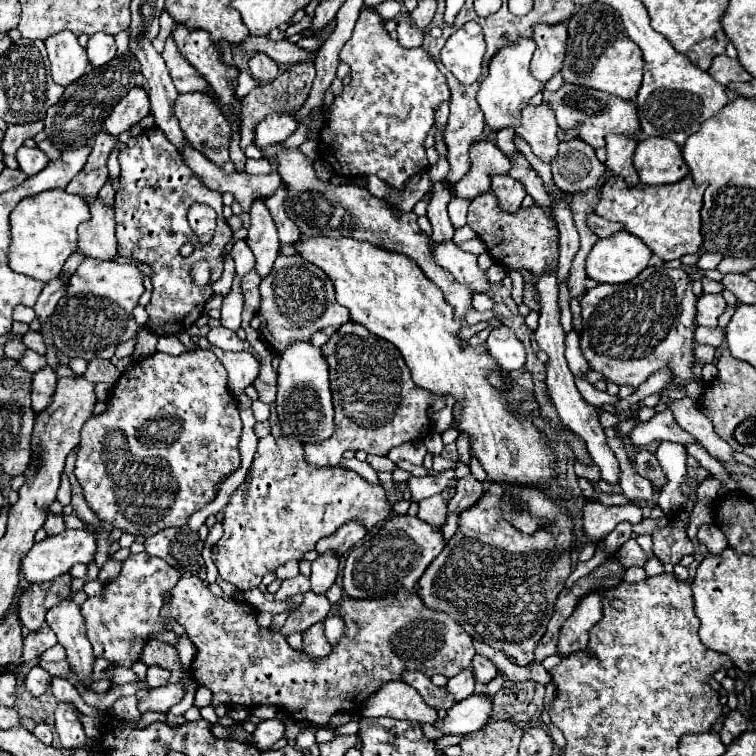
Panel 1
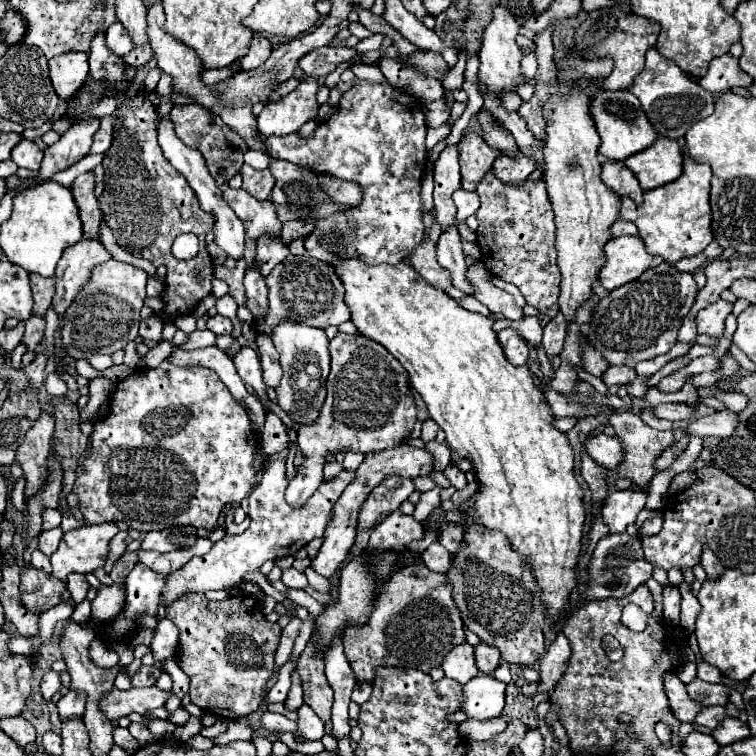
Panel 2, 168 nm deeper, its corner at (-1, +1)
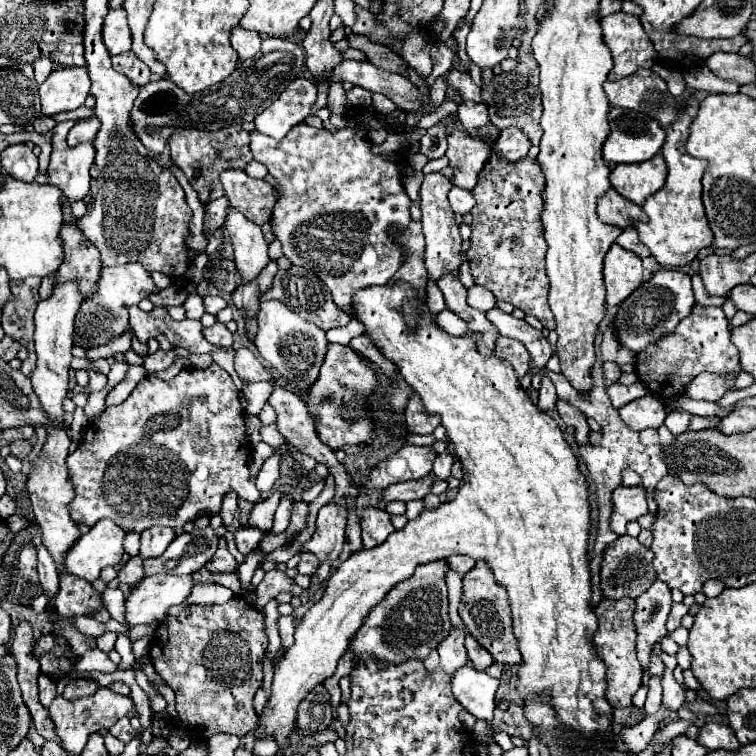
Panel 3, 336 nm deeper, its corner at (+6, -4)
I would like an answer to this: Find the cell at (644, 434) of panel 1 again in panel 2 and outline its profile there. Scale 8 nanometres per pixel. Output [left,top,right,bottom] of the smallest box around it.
[687,410,739,438]

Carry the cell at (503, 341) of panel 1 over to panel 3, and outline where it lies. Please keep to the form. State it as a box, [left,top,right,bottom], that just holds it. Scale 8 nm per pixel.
[496,335,530,377]

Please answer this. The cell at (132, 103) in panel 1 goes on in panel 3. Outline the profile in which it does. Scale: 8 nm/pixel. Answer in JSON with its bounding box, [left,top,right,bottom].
[48,120,96,203]

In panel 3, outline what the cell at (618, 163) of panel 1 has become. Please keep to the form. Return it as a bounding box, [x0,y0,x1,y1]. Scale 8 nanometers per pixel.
[598,187,646,229]

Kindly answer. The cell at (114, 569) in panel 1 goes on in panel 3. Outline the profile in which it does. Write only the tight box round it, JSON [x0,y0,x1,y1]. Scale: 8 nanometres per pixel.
[118,557,144,585]

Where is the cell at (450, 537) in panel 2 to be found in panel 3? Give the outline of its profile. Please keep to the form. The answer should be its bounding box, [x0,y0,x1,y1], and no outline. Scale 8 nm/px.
[446,555,476,575]

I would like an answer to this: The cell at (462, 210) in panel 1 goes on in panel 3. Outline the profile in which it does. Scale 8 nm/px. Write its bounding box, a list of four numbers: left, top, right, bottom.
[448,187,474,215]

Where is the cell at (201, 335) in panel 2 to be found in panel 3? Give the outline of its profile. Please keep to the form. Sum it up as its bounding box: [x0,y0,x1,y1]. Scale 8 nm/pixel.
[144,347,178,373]

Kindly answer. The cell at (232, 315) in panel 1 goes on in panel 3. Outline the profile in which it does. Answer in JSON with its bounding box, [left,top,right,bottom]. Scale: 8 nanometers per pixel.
[202,323,232,347]

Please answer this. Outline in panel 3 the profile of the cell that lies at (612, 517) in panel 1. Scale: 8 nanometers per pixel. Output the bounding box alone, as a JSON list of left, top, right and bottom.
[610,487,648,535]

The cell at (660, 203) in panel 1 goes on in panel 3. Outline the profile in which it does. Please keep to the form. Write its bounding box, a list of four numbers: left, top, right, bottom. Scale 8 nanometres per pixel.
[634,99,712,267]

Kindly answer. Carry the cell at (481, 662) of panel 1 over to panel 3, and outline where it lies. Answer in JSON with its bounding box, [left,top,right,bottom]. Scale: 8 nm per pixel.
[466,635,494,671]

